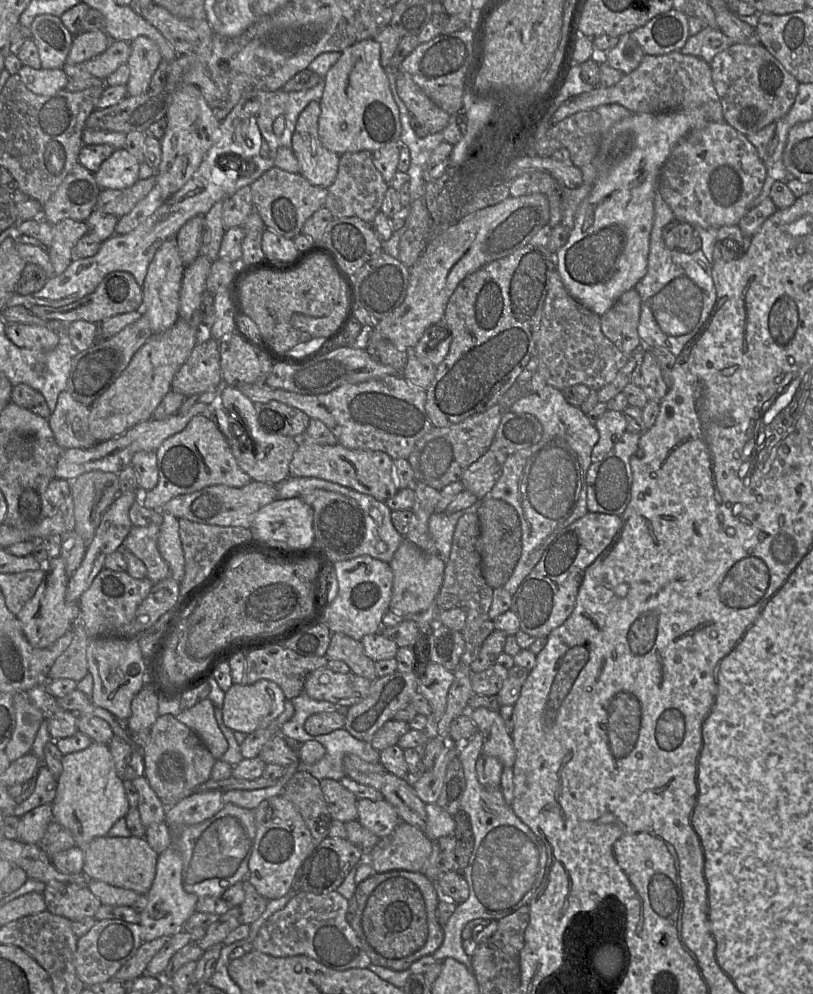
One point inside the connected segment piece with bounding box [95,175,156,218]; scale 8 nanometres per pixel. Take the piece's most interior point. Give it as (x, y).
(118, 202)

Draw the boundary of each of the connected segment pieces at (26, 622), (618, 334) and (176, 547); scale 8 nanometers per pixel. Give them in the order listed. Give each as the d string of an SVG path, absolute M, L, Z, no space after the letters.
M60 556L50 558L43 566L45 576L41 584L34 596L16 615L26 639L34 648L45 648L54 643L71 629L73 622L79 616L79 604L69 603L65 599L69 577L63 559Z
M633 288L623 293L613 306L600 316L601 331L625 356L631 356L641 339L637 332L641 297Z
M168 512L162 513L162 516L157 547L169 567L170 576L181 583L184 578L184 555L179 537L178 519Z

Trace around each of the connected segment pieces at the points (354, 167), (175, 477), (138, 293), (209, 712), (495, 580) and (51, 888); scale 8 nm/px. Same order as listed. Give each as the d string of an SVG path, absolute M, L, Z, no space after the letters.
M348 152L340 156L337 176L327 189L324 207L330 210L334 218L358 217L373 224L376 214L380 211L385 193L390 187L372 160L372 152Z
M209 415L193 417L185 429L166 439L155 451L158 467L158 483L148 491L142 492L141 504L149 509L160 510L162 506L172 498L199 491L213 485L225 485L241 488L250 483L251 478L238 466L230 446Z
M116 271L105 276L92 293L72 304L59 308L33 306L29 310L35 316L51 324L69 324L79 320L100 324L116 315L141 311L141 305L142 289L134 277L128 272Z
M206 698L182 711L176 719L199 736L215 759L220 759L228 749L228 742L217 724L214 707Z
M486 496L476 512L479 519L479 553L481 571L486 583L493 589L504 586L513 574L522 554L522 528L517 511L501 499Z
M50 881L43 892L46 910L71 922L94 917L102 905L88 887Z

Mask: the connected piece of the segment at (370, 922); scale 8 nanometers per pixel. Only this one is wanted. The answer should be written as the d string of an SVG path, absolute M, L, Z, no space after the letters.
M404 877L385 880L371 893L362 914L367 942L387 959L401 959L418 952L428 939L425 900L419 887Z

